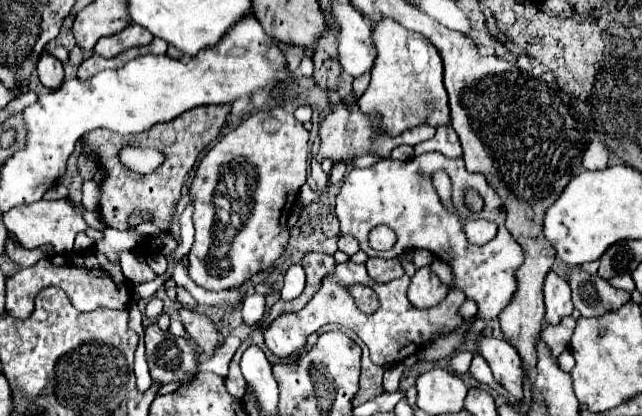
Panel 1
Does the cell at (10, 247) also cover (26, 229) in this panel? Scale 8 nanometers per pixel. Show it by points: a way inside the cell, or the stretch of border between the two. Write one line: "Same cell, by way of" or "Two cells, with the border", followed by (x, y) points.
Two cells, with the border (10, 237), (14, 238), (21, 246), (23, 246), (23, 248), (37, 249), (45, 245)

